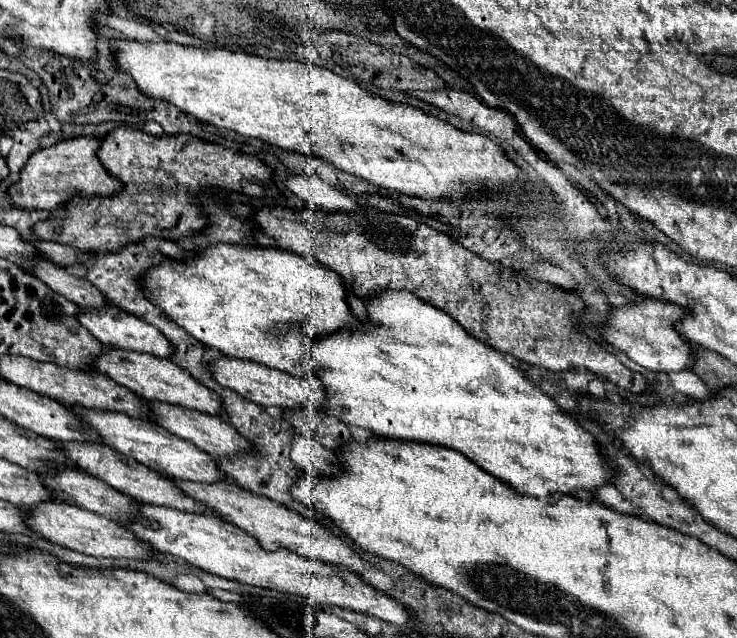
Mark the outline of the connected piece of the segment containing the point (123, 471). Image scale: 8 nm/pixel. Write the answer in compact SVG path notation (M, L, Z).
M64 441L64 449L68 449L68 457L72 457L72 461L76 461L76 465L80 465L80 471L112 485L114 489L118 489L124 495L130 495L132 499L140 501L140 503L154 503L154 505L166 505L166 507L174 507L174 509L182 509L182 511L190 511L190 513L206 513L200 503L196 503L194 499L186 497L176 485L172 485L172 481L162 475L156 473L148 467L144 467L138 461L132 461L130 457L124 457L120 453L116 453L114 449L102 445L102 443L68 443Z

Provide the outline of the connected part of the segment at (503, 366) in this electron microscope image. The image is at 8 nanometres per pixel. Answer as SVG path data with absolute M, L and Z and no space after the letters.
M388 291L388 293L382 293L380 297L368 299L364 305L366 305L366 319L360 321L358 327L354 327L354 329L340 329L336 333L320 335L320 337L316 337L314 341L310 341L306 345L308 347L308 359L314 361L314 367L316 367L314 375L320 377L320 383L324 385L324 393L326 393L326 401L328 401L328 405L324 405L324 411L328 415L340 419L348 427L364 427L364 429L372 431L374 435L380 435L380 437L402 439L402 441L418 441L418 443L432 443L432 445L442 445L442 447L456 449L458 453L462 453L464 457L468 457L470 461L480 465L486 473L496 475L496 479L502 479L504 485L508 485L510 489L514 489L520 495L536 495L536 493L568 495L568 493L572 493L576 489L594 491L596 487L606 485L612 469L600 457L600 451L596 447L594 437L588 435L560 407L556 407L540 389L536 389L530 381L526 381L524 373L518 367L514 367L512 363L508 363L506 357L500 351L484 345L482 341L476 341L450 315L446 315L444 311L440 311L440 309L420 301L418 297L414 297L408 291L394 291L394 293Z

